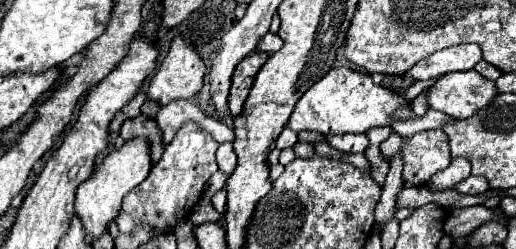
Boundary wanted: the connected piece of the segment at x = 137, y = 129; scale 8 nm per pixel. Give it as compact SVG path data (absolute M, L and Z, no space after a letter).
M139 114L137 118L129 118L121 124L121 130L119 134L123 136L123 140L131 140L131 138L137 138L137 136L145 136L153 146L151 146L151 160L155 164L161 158L163 154L163 144L161 144L161 132L155 124L153 118L145 116L145 114Z

